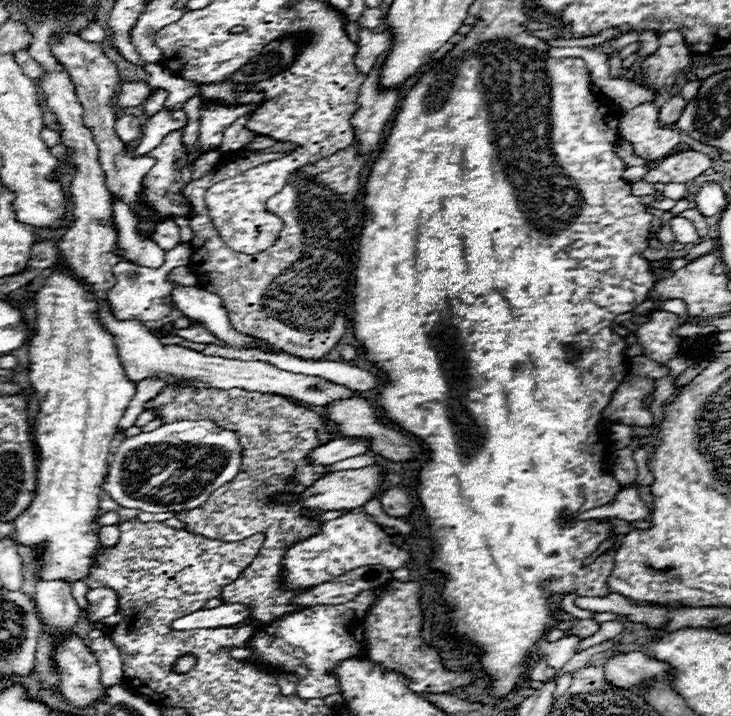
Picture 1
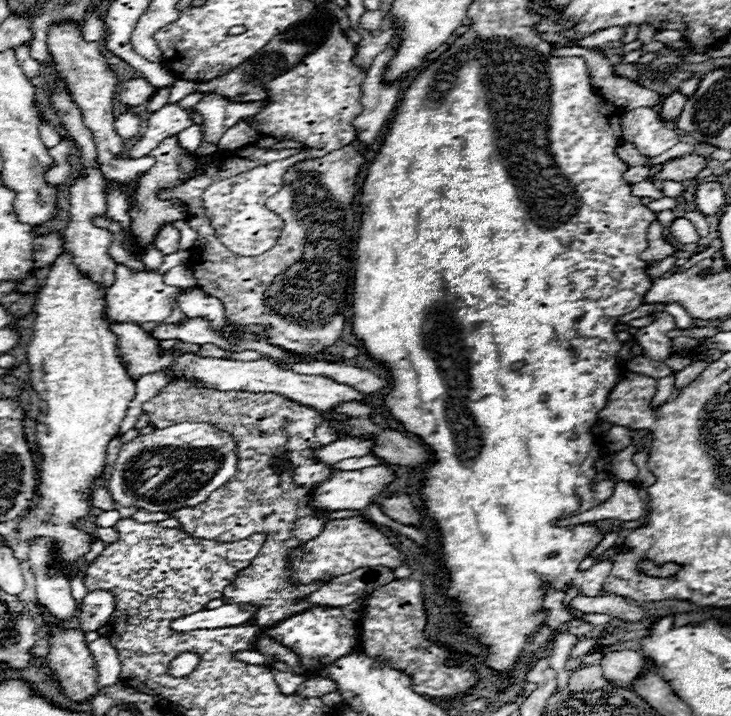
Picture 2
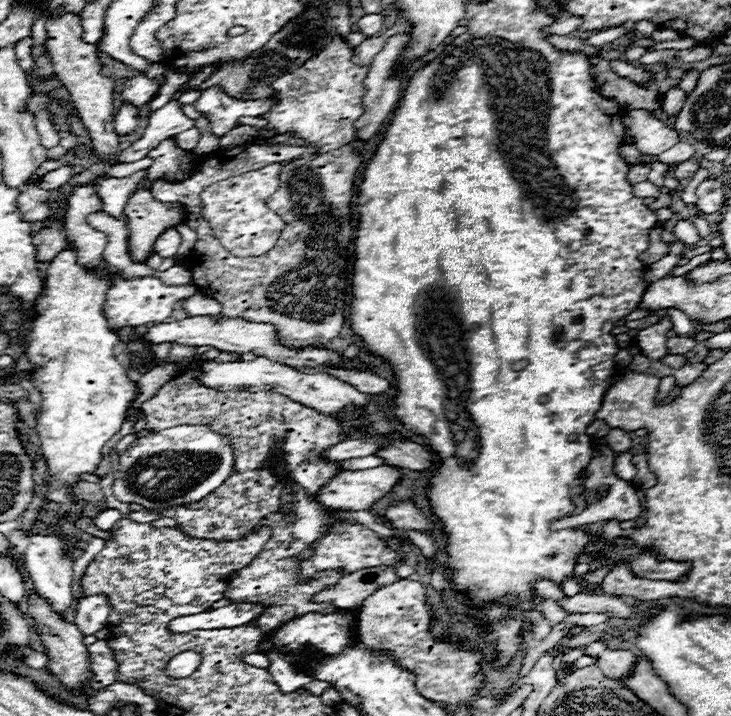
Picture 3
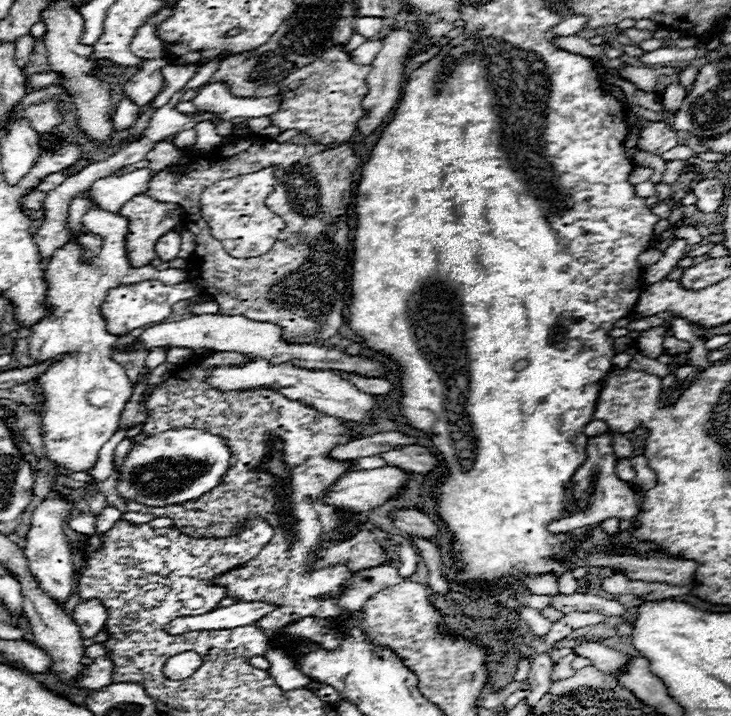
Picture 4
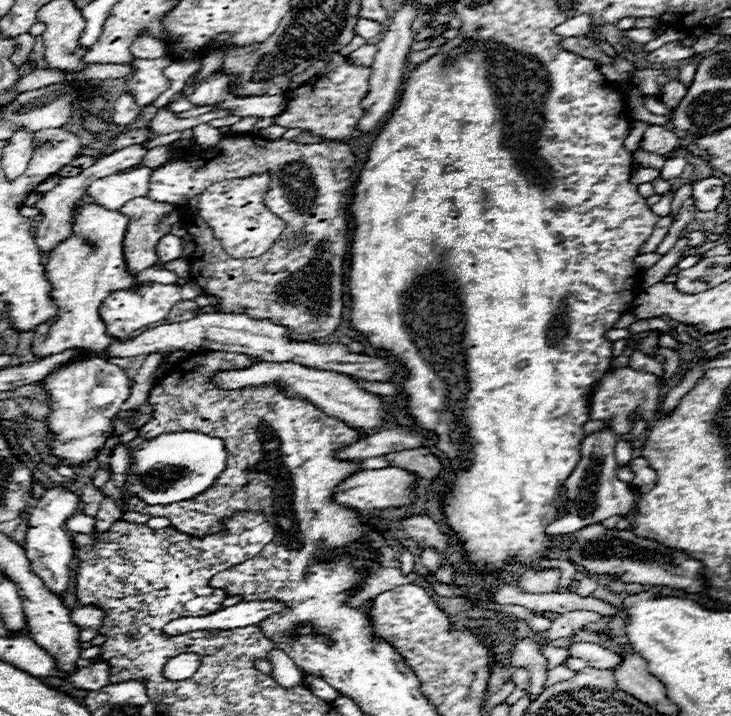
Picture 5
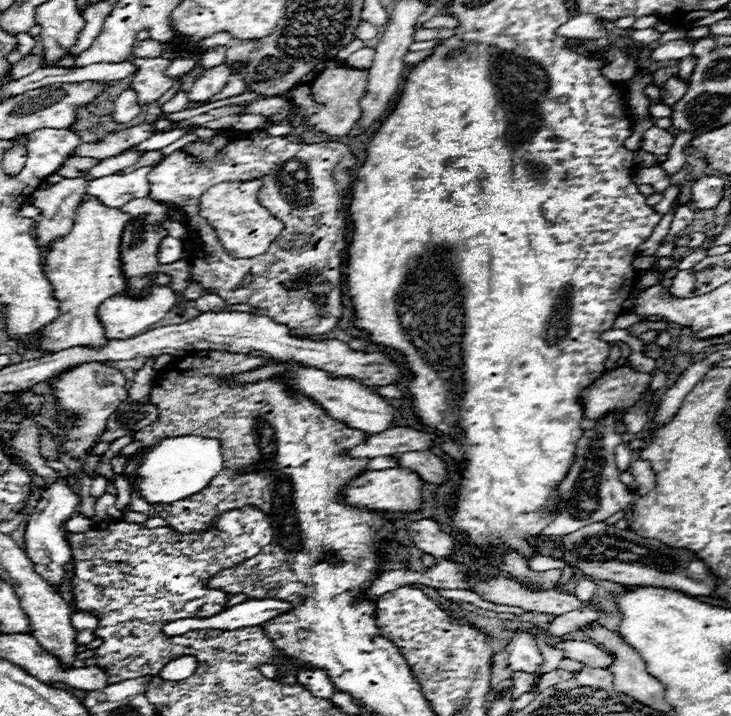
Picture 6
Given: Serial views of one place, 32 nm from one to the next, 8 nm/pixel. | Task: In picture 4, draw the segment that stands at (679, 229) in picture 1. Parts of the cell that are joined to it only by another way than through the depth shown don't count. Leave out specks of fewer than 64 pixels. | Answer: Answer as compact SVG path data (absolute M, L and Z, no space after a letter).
M686 224L686 228L682 228L680 238L682 238L682 240L686 240L690 246L694 246L694 244L700 244L700 242L702 242L702 236L700 236L698 230L689 226L689 224Z

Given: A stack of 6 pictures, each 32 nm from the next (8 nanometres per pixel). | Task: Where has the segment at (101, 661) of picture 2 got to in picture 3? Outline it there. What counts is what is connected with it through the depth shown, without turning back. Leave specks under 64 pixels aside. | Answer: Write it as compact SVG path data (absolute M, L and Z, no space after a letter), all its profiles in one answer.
M98 640L92 644L92 670L94 670L92 686L96 690L116 682L118 662L114 658L114 650L108 646L106 640Z

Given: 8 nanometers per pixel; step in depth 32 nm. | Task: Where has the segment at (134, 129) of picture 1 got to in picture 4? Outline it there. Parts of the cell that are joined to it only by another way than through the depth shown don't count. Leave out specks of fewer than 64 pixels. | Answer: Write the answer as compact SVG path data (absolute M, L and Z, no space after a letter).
M122 98L116 106L116 112L112 116L112 122L114 122L114 128L118 132L124 132L124 130L130 130L134 126L134 122L138 120L140 116L140 108L136 104L132 104L128 98Z

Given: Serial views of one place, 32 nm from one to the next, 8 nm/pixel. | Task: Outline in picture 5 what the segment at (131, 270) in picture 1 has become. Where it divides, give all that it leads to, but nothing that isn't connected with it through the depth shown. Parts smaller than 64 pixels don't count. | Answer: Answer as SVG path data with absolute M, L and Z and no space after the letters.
M148 282L148 284L138 284L126 290L116 290L104 300L100 308L100 316L106 324L106 330L114 338L126 338L134 330L152 326L156 322L162 322L172 306L180 300L194 300L196 296L202 294L202 288L196 282L188 282L184 286L174 286L174 284L158 284L158 282Z

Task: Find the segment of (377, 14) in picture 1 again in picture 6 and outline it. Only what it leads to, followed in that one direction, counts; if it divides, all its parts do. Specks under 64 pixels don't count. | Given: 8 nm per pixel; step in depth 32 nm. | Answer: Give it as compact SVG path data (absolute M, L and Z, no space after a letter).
M362 20L360 26L358 26L358 30L356 30L356 36L362 38L362 40L370 40L370 38L374 38L378 32L380 32L380 28L376 28L374 24Z

